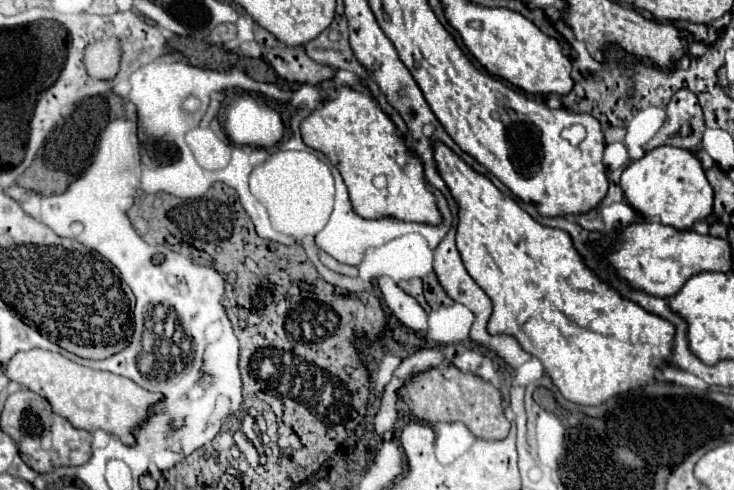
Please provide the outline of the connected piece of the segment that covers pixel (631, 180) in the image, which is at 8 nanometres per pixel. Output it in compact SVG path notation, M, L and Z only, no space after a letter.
M658 146L646 152L640 160L634 160L626 166L620 178L620 186L632 208L648 218L658 218L662 224L674 226L678 230L688 230L694 222L704 220L712 214L714 192L710 188L710 182L700 160L684 148Z

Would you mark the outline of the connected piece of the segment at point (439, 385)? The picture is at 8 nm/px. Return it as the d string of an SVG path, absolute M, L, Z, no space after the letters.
M454 364L442 368L430 368L428 372L414 376L400 388L398 394L408 404L412 414L426 424L462 422L474 436L484 440L500 440L508 436L510 422L506 420L502 410L500 390L476 374L468 372L464 374Z

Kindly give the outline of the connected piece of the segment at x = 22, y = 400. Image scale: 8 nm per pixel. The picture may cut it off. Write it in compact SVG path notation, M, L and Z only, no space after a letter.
M20 390L8 396L4 410L2 410L2 430L12 436L14 440L18 440L20 446L20 456L22 460L36 472L40 474L48 474L52 472L56 466L78 466L78 464L86 464L86 460L90 460L92 456L92 434L86 430L78 430L74 428L66 418L58 416L52 408L50 402L30 390Z

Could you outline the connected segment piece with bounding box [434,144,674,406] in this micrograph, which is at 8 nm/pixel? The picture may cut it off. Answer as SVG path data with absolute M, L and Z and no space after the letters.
M436 144L434 146L434 158L436 158L436 164L438 164L438 172L440 176L444 178L444 182L448 184L452 196L456 198L458 206L460 206L460 222L458 222L458 234L456 234L456 246L458 246L458 252L464 260L464 266L468 270L468 274L476 280L476 284L492 298L494 302L494 312L492 312L492 318L488 322L488 332L490 334L508 334L508 336L514 336L522 350L526 350L528 354L536 356L542 366L544 366L544 372L546 376L550 376L550 380L556 384L556 388L560 390L560 394L574 402L574 404L580 404L580 406L600 406L604 404L606 400L618 396L618 394L624 394L628 390L634 390L634 388L642 388L642 384L650 384L656 380L656 372L668 364L670 360L670 352L672 352L672 346L674 346L674 324L670 324L668 320L662 320L660 316L654 316L652 312L646 312L644 308L638 308L638 304L634 304L632 300L626 300L624 296L620 296L620 292L616 288L612 288L606 280L598 278L582 260L582 256L578 254L578 250L574 248L574 242L570 238L568 232L560 230L560 228L548 228L548 226L542 226L540 222L536 222L526 210L522 210L510 196L502 194L486 176L474 172L462 158L458 158L448 146L444 144Z

